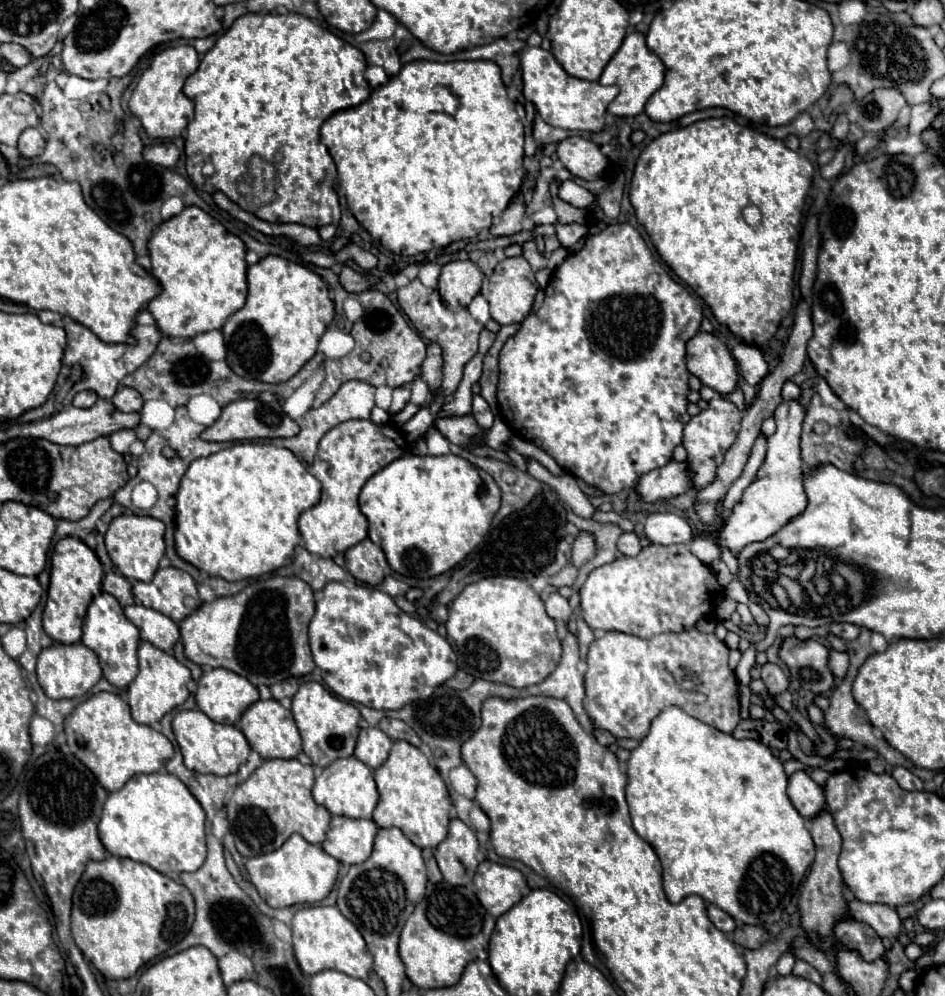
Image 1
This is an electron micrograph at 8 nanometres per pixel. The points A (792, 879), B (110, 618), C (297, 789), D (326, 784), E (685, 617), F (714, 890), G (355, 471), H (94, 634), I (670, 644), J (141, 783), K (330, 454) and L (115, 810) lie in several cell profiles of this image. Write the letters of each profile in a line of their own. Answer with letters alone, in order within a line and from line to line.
A F
B H
C
D
E
G K
I
J L

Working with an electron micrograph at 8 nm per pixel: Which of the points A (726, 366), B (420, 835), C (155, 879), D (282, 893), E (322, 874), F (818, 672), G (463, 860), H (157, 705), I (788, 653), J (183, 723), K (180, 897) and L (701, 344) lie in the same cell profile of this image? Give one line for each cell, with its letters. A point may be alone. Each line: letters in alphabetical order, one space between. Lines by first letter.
A L
B
C K
D E
F I
G
H
J

